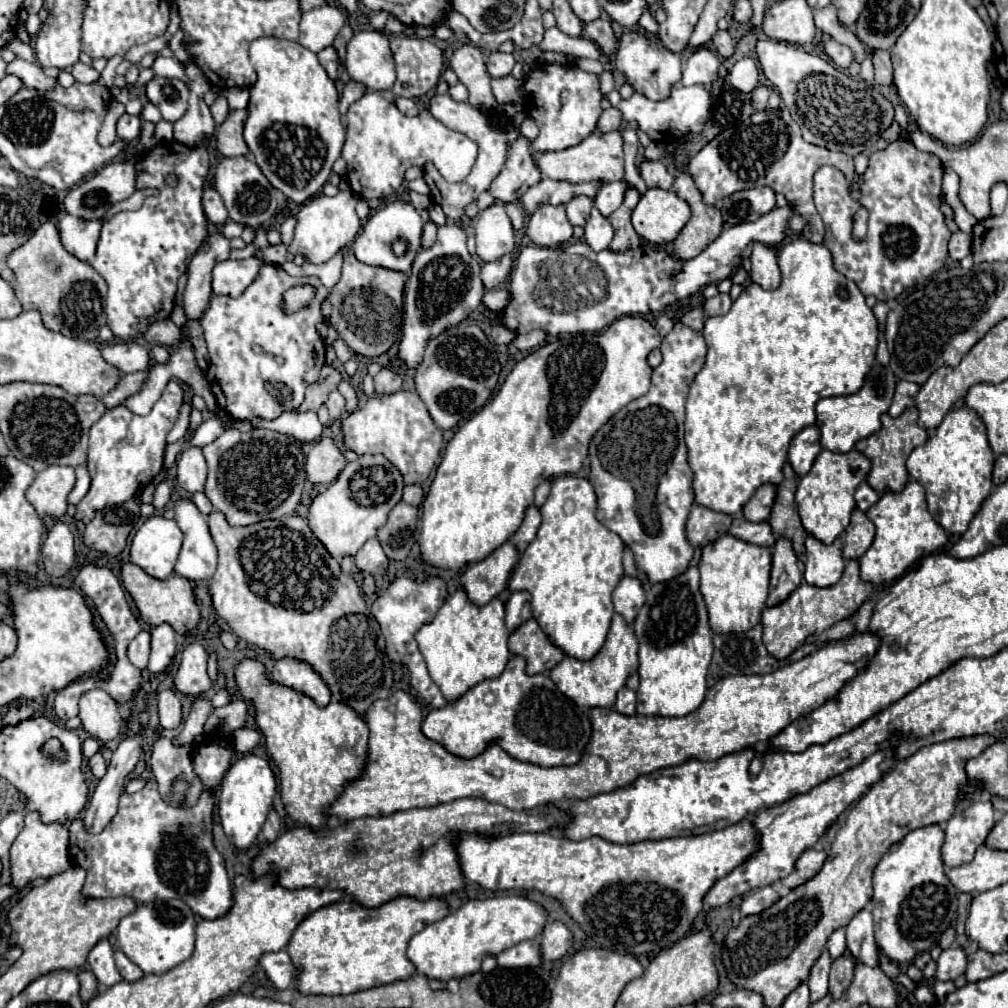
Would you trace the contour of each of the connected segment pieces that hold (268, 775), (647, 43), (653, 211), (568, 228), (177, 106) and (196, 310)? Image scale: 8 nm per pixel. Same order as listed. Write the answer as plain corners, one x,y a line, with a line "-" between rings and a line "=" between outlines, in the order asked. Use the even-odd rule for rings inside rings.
244,754
236,762
230,764
228,772
224,774
222,786
220,786
220,802
218,802
218,816
224,828
224,834
238,846
248,848
258,832
262,830
262,824
272,808
272,800
276,794
276,778
268,764
268,760
256,756
256,754
=
628,30
618,40
618,50
614,52
616,70
624,74
624,80
640,94
650,100
664,100
670,88
680,80
680,56
666,50
662,44
656,44
640,30
=
662,188
646,190
632,212
632,226
636,234
658,246
672,242
688,220
688,202
678,198
674,190
=
540,206
526,224
526,236
538,246
560,246
572,238
572,224
566,218
564,206
=
152,78
146,84
146,96
168,122
182,118
188,110
188,86
184,80
=
216,230
190,260
188,286
184,290
184,310
188,318
198,320
204,314
212,296
212,268
218,262
228,260
228,256
230,240
220,230

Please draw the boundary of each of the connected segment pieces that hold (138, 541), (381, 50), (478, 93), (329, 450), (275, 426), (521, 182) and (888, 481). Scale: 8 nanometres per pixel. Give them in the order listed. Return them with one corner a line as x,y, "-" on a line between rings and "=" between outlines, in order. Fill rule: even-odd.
150,516
132,538
130,562
150,576
164,580
174,574
180,548
182,530
178,524
164,516
=
364,30
348,42
346,70
352,80
370,90
390,90
394,84
394,58
388,36
378,30
=
464,44
450,58
450,68
470,92
470,104
478,110
494,110
498,106
490,90
490,74
484,64
484,54
474,44
=
324,436
312,444
306,456
306,476
312,484
328,484
340,474
344,464
344,452
330,436
=
282,412
278,418
274,420
264,420
264,418
252,418
250,426
254,428
268,428
268,430
276,430
280,434
286,436
294,436
300,442
314,442
322,436
322,424
318,420
318,416
314,412
302,412
302,414
294,414
294,412
=
520,136
514,144
510,144
506,164
490,184
488,192
500,202
518,202
518,198
522,198
522,194
540,180
542,174
532,158
530,140
=
916,406
906,408
898,418
892,418
888,414
882,416
882,428
868,436
862,438
856,444
856,450
866,454
866,458
870,458
872,462
872,470
868,474
868,484
876,490
876,492
898,492
904,488
904,484
908,482
908,470
906,470
906,458
910,456
910,452
916,446
922,446
926,442
928,434
924,428
918,426
918,410

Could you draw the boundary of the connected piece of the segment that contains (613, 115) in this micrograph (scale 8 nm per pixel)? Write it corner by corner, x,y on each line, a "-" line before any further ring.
614,106
606,108
606,110
600,114
598,130
600,130
600,132
608,132
608,130
616,130
618,126
622,126
622,114
618,114
618,110
614,110

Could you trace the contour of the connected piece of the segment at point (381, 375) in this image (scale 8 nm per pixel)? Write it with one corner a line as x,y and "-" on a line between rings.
384,368
374,376
374,386
376,386
376,394
398,392
402,388
402,376

